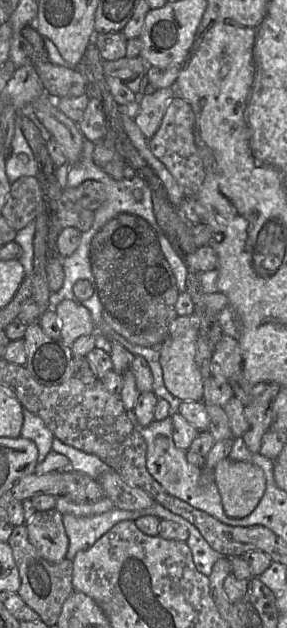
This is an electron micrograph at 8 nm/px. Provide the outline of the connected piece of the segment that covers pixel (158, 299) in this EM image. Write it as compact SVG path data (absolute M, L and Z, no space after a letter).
M120 213L104 224L90 244L90 266L104 310L132 331L167 328L177 318L177 282L154 229L141 217Z

